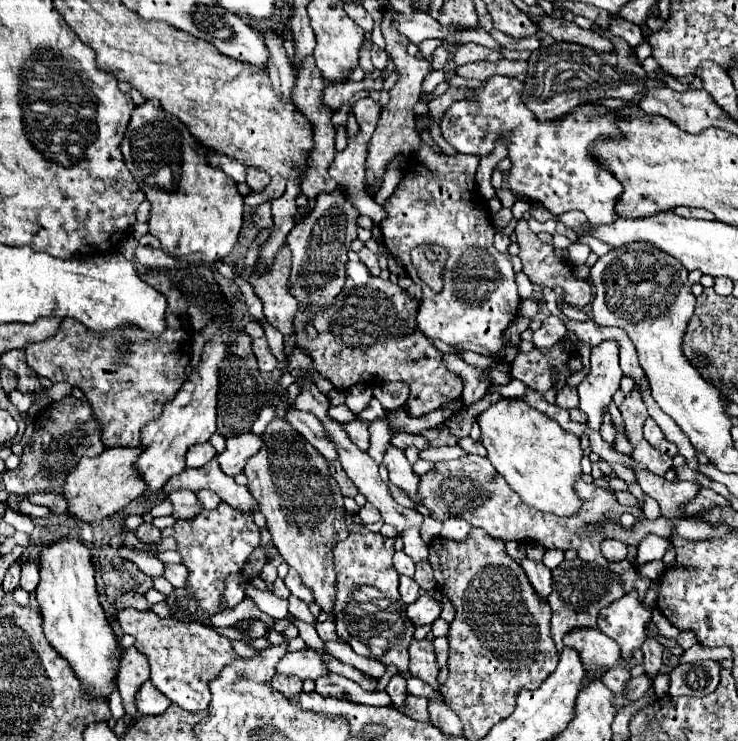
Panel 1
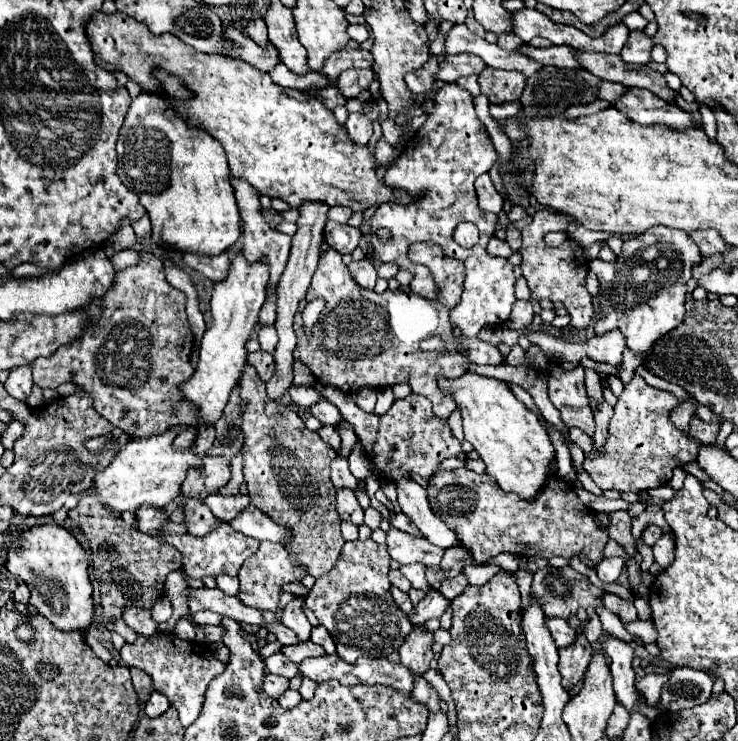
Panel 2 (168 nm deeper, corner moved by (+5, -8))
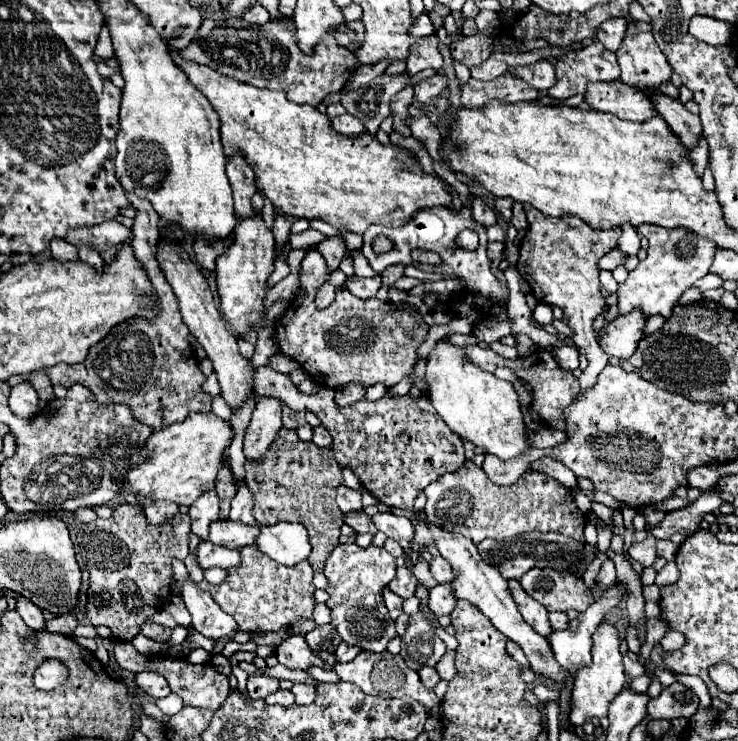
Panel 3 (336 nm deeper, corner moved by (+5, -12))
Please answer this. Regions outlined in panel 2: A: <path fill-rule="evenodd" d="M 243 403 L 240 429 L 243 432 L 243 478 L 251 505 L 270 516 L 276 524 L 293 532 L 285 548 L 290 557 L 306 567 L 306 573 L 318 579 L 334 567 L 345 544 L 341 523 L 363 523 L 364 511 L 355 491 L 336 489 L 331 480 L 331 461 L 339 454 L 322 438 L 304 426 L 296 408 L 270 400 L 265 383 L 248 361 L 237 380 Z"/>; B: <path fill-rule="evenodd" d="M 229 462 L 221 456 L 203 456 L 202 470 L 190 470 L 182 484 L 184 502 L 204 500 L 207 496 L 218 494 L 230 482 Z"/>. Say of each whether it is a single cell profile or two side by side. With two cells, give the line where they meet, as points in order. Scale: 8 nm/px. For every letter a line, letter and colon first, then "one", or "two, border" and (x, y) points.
A: two, border (337, 489), (335, 492), (335, 509), (342, 520)
B: one

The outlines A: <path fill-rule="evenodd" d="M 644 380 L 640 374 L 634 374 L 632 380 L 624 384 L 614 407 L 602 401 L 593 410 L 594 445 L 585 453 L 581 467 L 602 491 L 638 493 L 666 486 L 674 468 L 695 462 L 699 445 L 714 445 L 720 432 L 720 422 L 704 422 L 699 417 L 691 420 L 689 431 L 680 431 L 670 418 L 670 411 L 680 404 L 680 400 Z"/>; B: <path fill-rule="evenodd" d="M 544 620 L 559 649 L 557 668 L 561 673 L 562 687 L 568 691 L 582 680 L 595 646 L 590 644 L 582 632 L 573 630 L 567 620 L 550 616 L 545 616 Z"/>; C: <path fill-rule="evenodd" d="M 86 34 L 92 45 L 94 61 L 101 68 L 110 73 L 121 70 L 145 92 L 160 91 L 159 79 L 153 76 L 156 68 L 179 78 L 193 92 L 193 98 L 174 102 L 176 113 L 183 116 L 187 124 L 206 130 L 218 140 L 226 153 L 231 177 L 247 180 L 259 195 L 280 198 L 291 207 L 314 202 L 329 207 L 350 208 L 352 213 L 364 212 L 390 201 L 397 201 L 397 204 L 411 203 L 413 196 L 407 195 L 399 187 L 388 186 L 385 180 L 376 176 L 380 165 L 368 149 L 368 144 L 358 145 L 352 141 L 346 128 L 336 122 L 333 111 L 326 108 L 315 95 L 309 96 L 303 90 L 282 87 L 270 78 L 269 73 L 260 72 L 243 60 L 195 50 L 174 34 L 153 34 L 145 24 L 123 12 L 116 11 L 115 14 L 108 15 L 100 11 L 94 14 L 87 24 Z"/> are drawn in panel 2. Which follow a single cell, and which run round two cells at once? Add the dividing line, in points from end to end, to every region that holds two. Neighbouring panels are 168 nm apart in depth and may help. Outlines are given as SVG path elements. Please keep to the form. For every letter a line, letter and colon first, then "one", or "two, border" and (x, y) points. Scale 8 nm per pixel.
A: two, border (613, 407), (612, 415), (608, 422), (607, 436), (602, 447), (599, 448), (594, 444)
B: two, border (575, 631), (573, 641), (558, 648)
C: one

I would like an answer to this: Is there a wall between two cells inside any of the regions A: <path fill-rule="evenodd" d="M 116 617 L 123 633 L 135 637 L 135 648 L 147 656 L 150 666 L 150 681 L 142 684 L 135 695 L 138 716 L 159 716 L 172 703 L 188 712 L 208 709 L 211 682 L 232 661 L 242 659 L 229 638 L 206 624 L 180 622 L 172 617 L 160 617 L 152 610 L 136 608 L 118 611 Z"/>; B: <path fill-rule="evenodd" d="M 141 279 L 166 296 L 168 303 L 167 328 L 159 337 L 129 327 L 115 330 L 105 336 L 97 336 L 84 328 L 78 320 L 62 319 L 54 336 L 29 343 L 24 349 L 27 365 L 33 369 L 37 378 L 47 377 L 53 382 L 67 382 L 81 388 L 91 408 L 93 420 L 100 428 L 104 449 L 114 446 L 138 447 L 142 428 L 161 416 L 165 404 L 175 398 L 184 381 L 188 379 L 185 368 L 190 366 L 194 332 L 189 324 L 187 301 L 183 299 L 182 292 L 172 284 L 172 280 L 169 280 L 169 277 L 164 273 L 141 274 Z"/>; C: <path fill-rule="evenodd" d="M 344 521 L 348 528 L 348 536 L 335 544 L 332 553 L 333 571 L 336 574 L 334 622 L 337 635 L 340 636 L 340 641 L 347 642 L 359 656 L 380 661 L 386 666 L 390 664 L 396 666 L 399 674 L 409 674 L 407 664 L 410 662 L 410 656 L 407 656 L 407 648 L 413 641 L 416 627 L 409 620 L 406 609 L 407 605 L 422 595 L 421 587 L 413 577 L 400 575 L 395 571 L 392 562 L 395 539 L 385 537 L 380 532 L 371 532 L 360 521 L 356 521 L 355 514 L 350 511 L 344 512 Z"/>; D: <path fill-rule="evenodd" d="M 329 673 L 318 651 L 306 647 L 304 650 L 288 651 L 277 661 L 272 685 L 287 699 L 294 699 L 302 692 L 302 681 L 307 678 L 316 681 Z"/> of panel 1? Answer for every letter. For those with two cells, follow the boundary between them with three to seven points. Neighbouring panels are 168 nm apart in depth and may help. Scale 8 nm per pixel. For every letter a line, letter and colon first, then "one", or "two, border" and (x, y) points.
A: two, border (150, 680), (161, 692), (171, 703)
B: one
C: two, border (400, 575), (397, 591), (406, 605)
D: two, border (275, 675), (295, 675), (301, 681)

